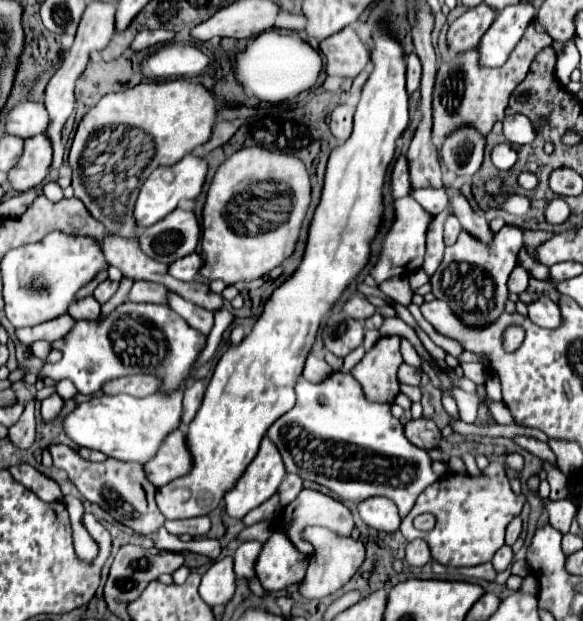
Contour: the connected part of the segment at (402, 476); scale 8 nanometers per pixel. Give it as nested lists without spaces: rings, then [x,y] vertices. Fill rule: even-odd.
[[[331,373],[321,383],[309,383],[299,377],[295,385],[295,407],[281,415],[267,431],[267,437],[277,445],[287,473],[297,473],[303,481],[315,481],[341,499],[363,501],[367,497],[383,495],[395,501],[399,507],[399,517],[407,517],[413,509],[421,491],[437,481],[437,475],[431,471],[431,457],[427,451],[409,443],[403,435],[403,425],[389,413],[387,405],[377,405],[373,401],[365,401],[365,393],[361,385],[347,373]]]

